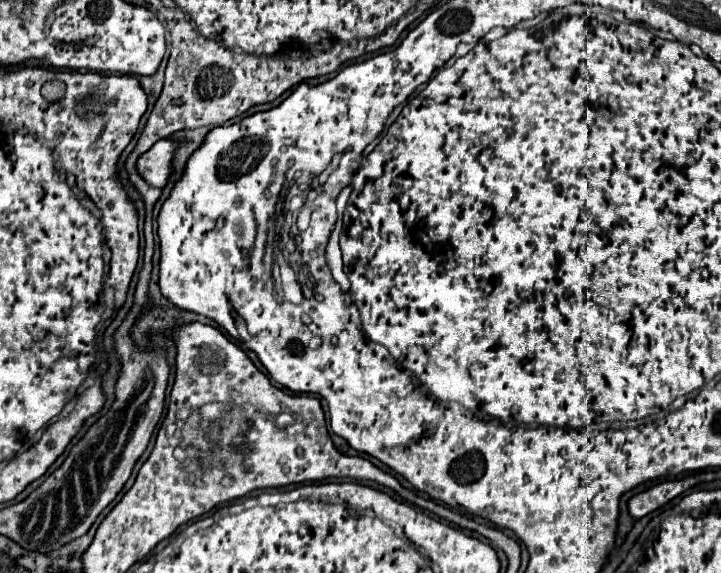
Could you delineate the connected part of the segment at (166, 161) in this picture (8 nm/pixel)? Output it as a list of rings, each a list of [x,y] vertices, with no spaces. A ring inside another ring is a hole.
[[[158,140],[148,152],[144,152],[138,158],[138,172],[140,176],[152,186],[152,188],[164,188],[168,174],[170,174],[170,162],[172,152],[176,144],[172,140]]]

